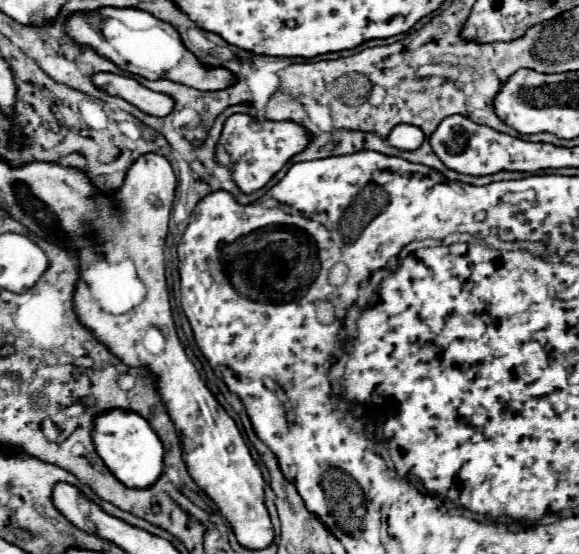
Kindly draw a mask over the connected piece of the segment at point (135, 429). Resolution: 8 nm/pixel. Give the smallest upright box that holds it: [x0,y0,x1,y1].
[92,409,164,489]

